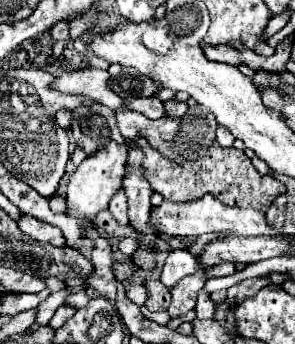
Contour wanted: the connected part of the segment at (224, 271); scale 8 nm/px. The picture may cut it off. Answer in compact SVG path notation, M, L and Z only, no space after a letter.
M198 260L198 268L196 268L196 274L190 274L186 278L182 278L176 288L170 292L172 294L172 304L168 308L170 316L172 318L178 318L190 310L194 310L196 306L196 296L200 292L200 288L206 284L206 280L210 278L218 278L218 276L228 276L228 274L234 274L236 272L236 266L230 264L230 262L224 262L224 264L216 264L212 268L206 268L202 266L202 262Z

